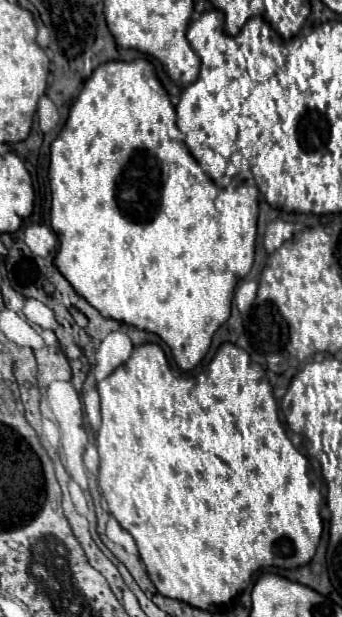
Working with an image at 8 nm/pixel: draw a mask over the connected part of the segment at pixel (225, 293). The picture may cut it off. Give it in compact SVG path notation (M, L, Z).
M149 59L135 61L107 61L101 63L87 79L83 91L79 93L75 105L69 111L67 123L61 135L51 143L51 165L49 165L49 185L51 185L51 227L59 237L59 253L55 257L57 269L67 277L75 291L85 297L103 317L131 323L137 329L157 333L173 351L177 365L183 371L191 371L207 353L213 333L229 319L231 299L241 277L245 277L253 265L255 255L255 235L257 235L257 213L259 213L259 189L253 179L243 181L239 187L219 187L215 185L205 169L195 161L191 151L185 147L185 137L177 129L175 107L169 101L169 93L161 85L155 73L155 65Z

